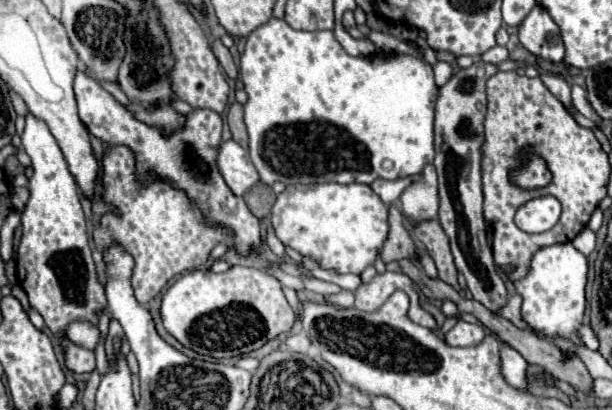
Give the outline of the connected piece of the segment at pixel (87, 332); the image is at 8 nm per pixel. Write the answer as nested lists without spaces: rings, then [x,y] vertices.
[[[76,321],[68,327],[68,335],[74,343],[78,345],[84,345],[86,349],[94,349],[96,343],[98,343],[98,329],[94,325],[88,325],[88,323],[82,323],[82,321]]]

